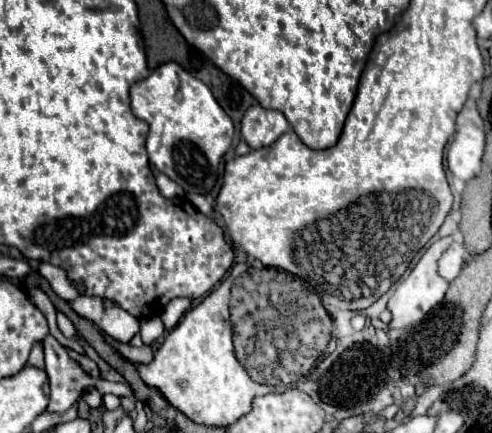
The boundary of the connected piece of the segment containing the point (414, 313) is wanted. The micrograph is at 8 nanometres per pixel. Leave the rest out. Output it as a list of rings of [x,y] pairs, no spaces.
[[[452,235],[438,239],[436,243],[430,245],[430,249],[422,255],[422,259],[418,261],[418,265],[412,269],[412,273],[408,275],[408,279],[394,291],[394,295],[388,301],[388,309],[392,313],[392,319],[388,323],[390,329],[404,329],[404,327],[412,327],[416,323],[420,323],[420,319],[424,319],[424,315],[440,303],[440,299],[444,299],[446,289],[448,289],[448,281],[438,273],[438,261],[442,257],[442,253],[448,249],[448,245],[452,243]]]

